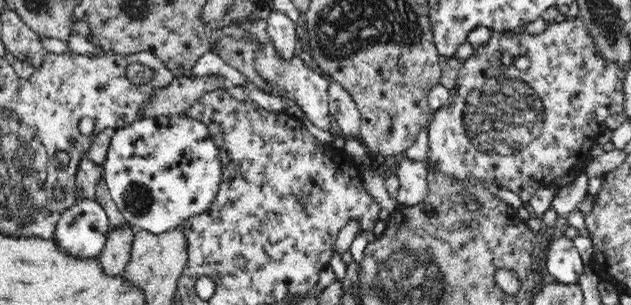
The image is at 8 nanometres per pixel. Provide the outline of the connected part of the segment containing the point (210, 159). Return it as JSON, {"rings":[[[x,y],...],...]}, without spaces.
{"rings":[[[187,114],[144,117],[130,126],[117,129],[102,166],[109,194],[128,224],[136,230],[142,229],[152,234],[182,228],[189,218],[208,210],[214,204],[222,184],[222,151],[214,143],[206,123]]]}

